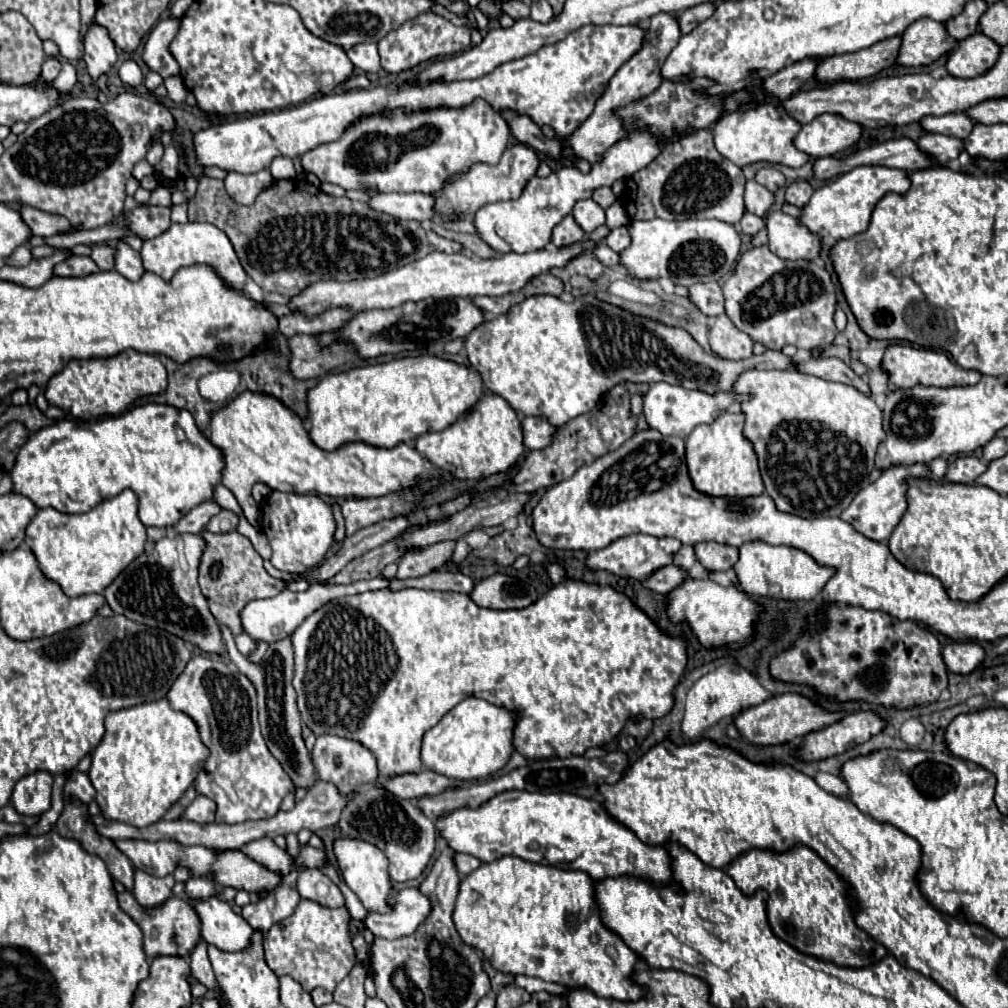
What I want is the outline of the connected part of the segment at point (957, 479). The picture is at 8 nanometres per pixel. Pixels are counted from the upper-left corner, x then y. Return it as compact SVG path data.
M961 455L957 457L947 471L947 479L951 483L965 483L971 485L983 471L987 469L987 463L973 457L973 455Z

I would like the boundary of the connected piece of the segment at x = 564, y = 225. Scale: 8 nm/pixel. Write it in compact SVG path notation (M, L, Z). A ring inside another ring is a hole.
M567 215L561 223L555 225L553 235L551 235L551 243L555 247L567 247L573 243L579 243L585 239L585 233L581 233L581 229L577 229L577 223L573 221L571 215Z

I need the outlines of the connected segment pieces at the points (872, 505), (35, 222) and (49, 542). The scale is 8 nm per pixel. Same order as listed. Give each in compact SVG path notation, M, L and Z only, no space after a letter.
M911 465L911 467L893 467L887 469L875 483L867 485L861 489L851 505L841 513L841 519L851 523L859 533L873 541L887 541L901 521L903 513L907 511L907 489L909 489L909 479L925 479L929 477L931 471L927 465Z
M23 207L21 209L21 217L23 221L31 227L33 235L57 235L57 233L69 233L71 231L71 223L55 213L45 213L39 211L35 207Z
M125 489L117 497L79 515L59 513L53 507L39 509L29 523L25 537L41 571L57 581L69 597L103 593L113 579L143 553L145 541L145 527L137 515L137 495L131 489Z

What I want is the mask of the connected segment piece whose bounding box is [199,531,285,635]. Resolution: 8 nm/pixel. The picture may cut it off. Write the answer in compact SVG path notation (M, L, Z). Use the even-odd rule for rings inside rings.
M239 531L231 533L203 533L207 541L207 549L201 559L199 567L199 585L203 595L209 601L211 613L217 617L221 625L225 625L233 635L241 633L241 609L253 601L253 599L269 599L275 597L281 589L285 589L285 583L279 579L273 579L265 569L263 569L263 559L261 555L253 549L251 541L241 535Z

